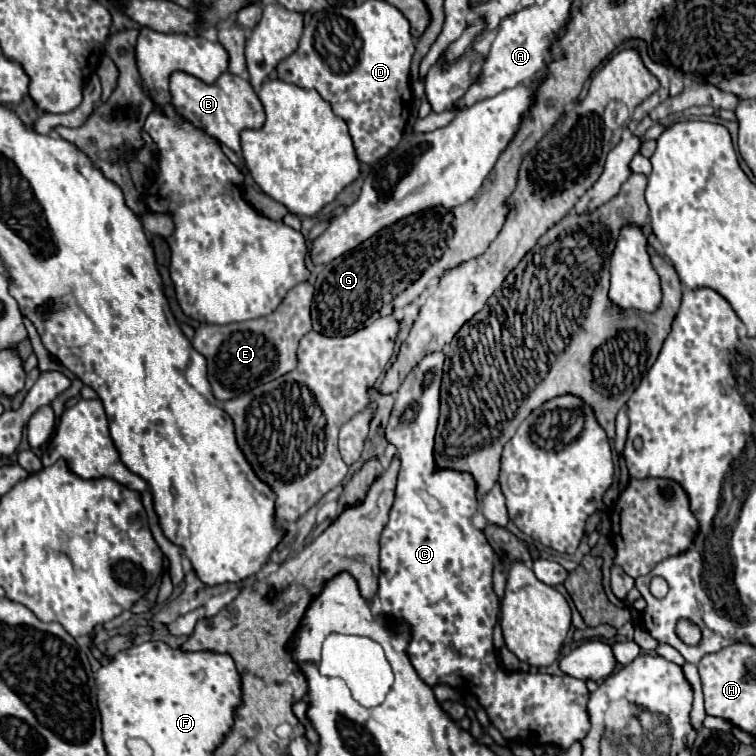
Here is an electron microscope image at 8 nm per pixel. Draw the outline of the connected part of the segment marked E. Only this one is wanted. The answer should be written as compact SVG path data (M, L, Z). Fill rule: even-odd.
M302 282L286 294L286 298L270 316L224 326L200 324L196 328L192 346L208 360L208 380L212 384L216 400L226 402L252 390L252 386L270 382L272 378L280 378L282 374L294 370L298 340L312 330L310 322L312 296L314 296L312 284Z

